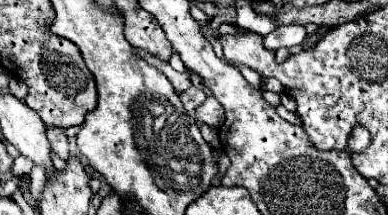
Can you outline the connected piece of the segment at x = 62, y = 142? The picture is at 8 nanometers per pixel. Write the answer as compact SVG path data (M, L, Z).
M50 127L48 129L48 141L52 145L52 151L62 157L62 159L68 159L70 157L70 151L68 151L68 139L64 135L64 129L56 129L56 127Z

